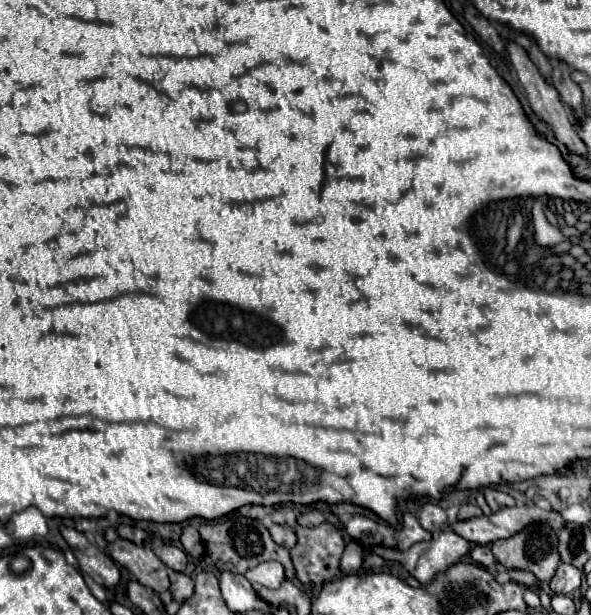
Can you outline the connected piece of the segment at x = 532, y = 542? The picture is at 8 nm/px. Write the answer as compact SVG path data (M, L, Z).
M535 522L527 528L523 528L519 534L511 536L511 538L501 538L499 542L493 542L491 550L503 566L507 566L509 570L513 570L513 568L529 570L529 572L535 574L535 578L539 582L551 580L557 566L559 566L559 562L561 562L559 552L557 552L557 530L547 526L545 522Z

